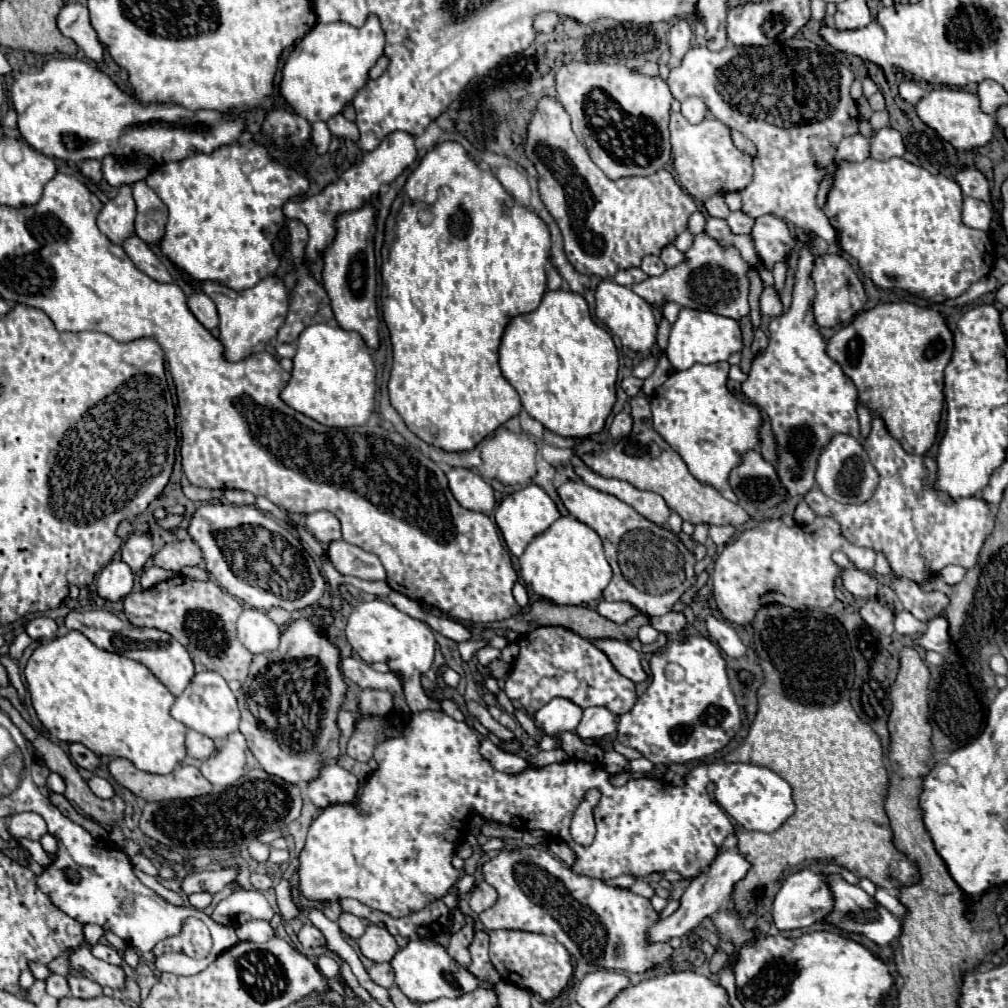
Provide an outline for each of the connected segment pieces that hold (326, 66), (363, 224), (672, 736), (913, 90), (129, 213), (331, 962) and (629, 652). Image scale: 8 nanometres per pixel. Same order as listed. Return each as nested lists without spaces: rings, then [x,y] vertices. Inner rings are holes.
[[[369,15],[365,25],[353,27],[347,23],[317,23],[291,51],[279,93],[293,107],[293,113],[305,117],[309,123],[327,121],[353,101],[353,95],[365,87],[371,67],[383,55],[385,33],[377,15]]]
[[[367,201],[355,211],[339,213],[335,219],[335,237],[323,253],[323,287],[331,299],[331,307],[339,327],[347,331],[357,331],[371,349],[379,347],[379,321],[377,321],[377,303],[375,303],[375,213],[377,209]]]
[[[687,637],[683,641],[669,641],[665,649],[655,653],[651,657],[651,683],[647,691],[643,693],[641,699],[633,705],[633,709],[625,715],[619,717],[619,729],[617,729],[617,741],[635,747],[647,757],[651,763],[687,763],[693,759],[707,757],[711,753],[721,751],[735,735],[735,731],[741,727],[741,717],[739,717],[739,707],[735,703],[735,695],[729,689],[729,679],[725,671],[725,661],[721,657],[719,647],[709,641],[707,637]],[[667,663],[679,663],[685,669],[685,677],[681,683],[671,683],[665,677],[665,667]]]
[[[903,81],[901,85],[899,85],[899,95],[905,99],[905,101],[909,101],[909,103],[917,103],[917,99],[921,99],[923,95],[925,95],[925,91],[917,85],[917,83],[913,83],[913,81]]]
[[[125,183],[119,187],[119,195],[103,205],[97,215],[97,227],[117,245],[121,245],[129,235],[135,233],[135,201],[131,197],[131,187]]]
[[[321,955],[321,957],[317,957],[315,965],[317,965],[317,969],[319,969],[325,977],[329,977],[329,979],[337,979],[337,977],[339,977],[339,963],[337,963],[331,955]]]
[[[599,639],[593,641],[613,663],[613,667],[625,675],[627,679],[631,679],[633,683],[643,683],[647,681],[647,673],[641,667],[641,655],[625,641],[617,641],[617,639]]]

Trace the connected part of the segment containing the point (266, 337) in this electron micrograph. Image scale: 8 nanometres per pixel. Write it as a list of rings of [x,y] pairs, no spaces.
[[[271,275],[261,279],[251,289],[233,291],[215,281],[203,283],[203,291],[213,299],[219,311],[219,339],[225,345],[225,357],[229,361],[239,361],[251,353],[265,351],[271,339],[277,337],[279,327],[285,323],[285,315],[289,309],[289,295],[283,279]]]

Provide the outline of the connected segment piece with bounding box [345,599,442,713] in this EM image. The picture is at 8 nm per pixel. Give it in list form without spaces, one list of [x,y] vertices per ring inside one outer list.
[[[381,599],[363,601],[353,607],[347,619],[345,635],[353,651],[365,663],[383,661],[389,665],[391,671],[401,671],[405,675],[403,692],[411,707],[411,713],[421,713],[425,709],[442,711],[440,703],[427,697],[421,686],[421,675],[429,671],[433,663],[433,653],[435,653],[435,633],[425,621],[413,619],[407,613],[399,611],[395,605],[385,603]]]

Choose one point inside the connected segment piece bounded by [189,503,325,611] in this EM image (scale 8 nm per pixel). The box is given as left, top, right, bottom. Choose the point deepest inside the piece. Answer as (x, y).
(296, 583)

